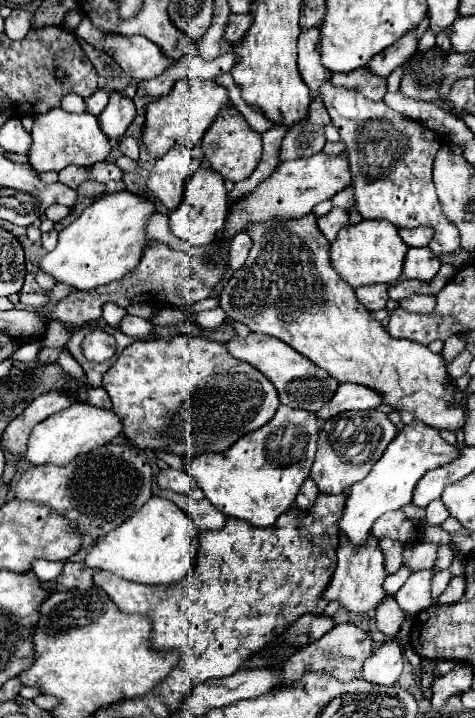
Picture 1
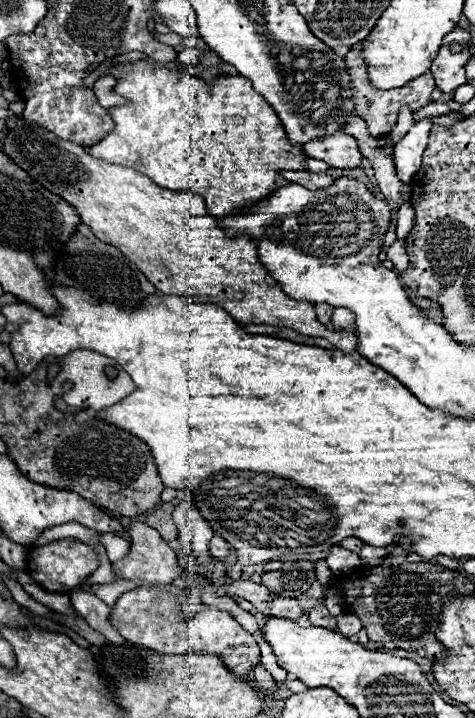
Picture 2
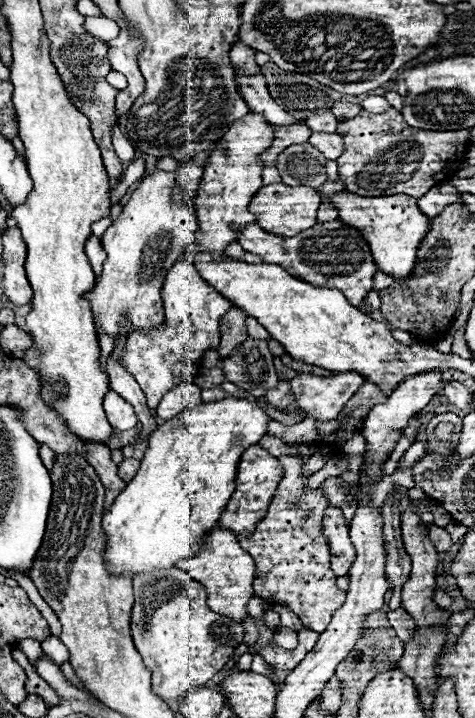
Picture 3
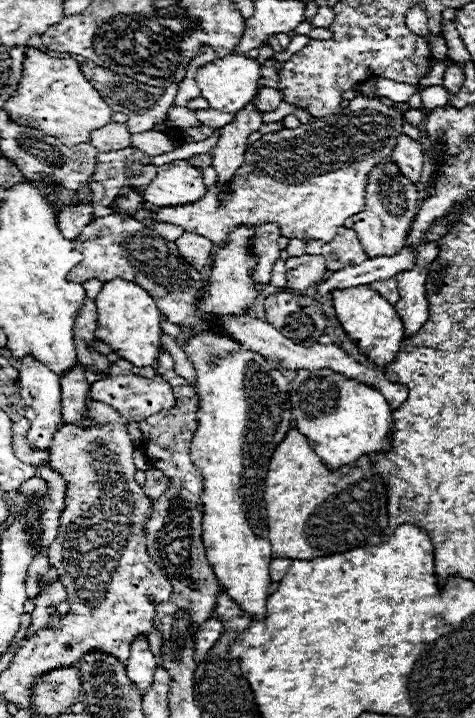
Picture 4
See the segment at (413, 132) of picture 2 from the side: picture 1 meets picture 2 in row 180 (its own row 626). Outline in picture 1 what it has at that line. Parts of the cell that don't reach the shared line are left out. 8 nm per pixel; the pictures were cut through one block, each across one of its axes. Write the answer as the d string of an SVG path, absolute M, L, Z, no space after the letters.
M402 624L402 632L396 642L388 642L372 652L362 672L362 678L366 682L378 686L394 686L398 682L404 664L404 648L408 646L408 630L410 624Z

